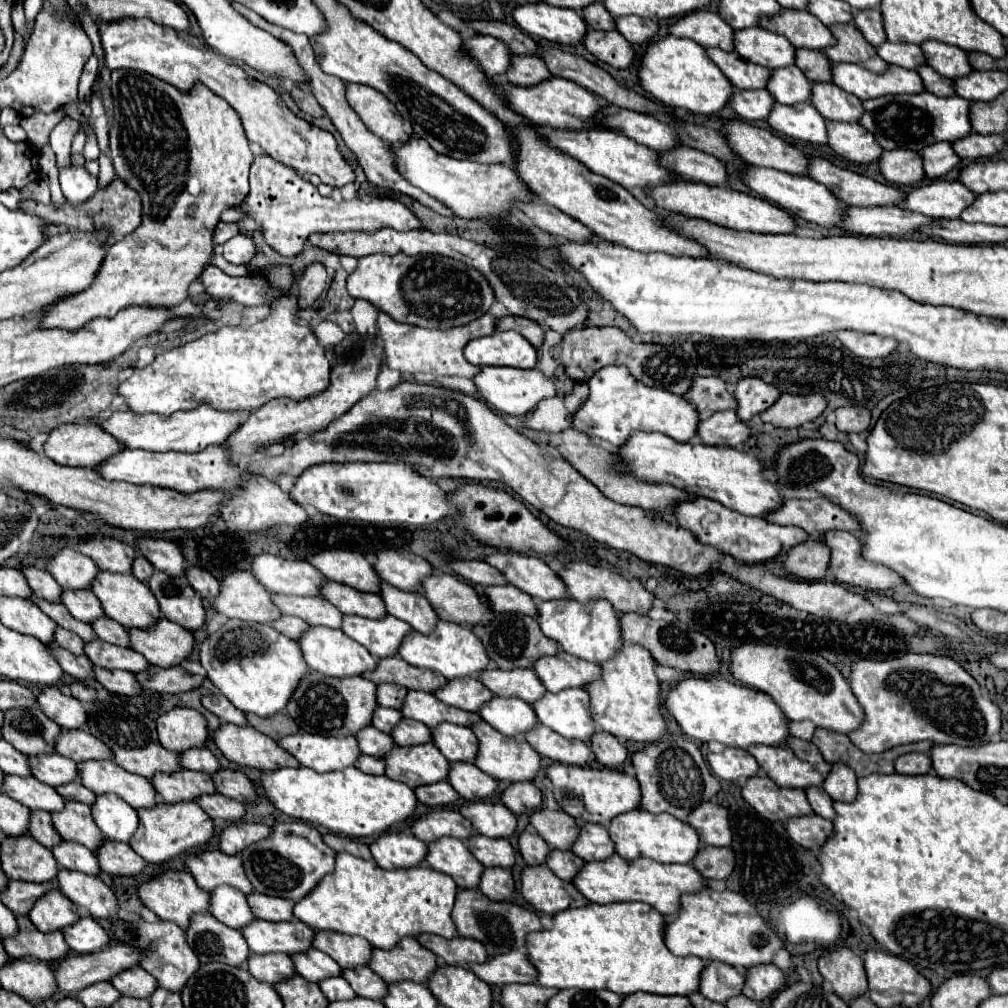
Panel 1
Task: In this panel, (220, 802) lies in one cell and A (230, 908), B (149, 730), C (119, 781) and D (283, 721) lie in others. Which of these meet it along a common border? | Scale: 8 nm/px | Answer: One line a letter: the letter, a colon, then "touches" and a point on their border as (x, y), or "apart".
A: apart
B: apart
C: apart
D: apart

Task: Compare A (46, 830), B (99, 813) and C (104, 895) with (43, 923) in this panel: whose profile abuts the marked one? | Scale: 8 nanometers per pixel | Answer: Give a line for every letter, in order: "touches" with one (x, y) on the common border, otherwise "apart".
A: apart
B: apart
C: touches (71, 900)

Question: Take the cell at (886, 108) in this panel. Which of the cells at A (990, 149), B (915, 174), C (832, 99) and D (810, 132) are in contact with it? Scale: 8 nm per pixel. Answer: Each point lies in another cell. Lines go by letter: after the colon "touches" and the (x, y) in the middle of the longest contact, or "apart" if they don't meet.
A: touches (962, 138)
B: touches (902, 149)
C: touches (861, 112)
D: apart

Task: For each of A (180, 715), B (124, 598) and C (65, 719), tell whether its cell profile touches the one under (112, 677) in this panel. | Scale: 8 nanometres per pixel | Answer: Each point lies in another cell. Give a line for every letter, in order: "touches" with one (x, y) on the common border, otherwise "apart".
A: apart
B: apart
C: apart

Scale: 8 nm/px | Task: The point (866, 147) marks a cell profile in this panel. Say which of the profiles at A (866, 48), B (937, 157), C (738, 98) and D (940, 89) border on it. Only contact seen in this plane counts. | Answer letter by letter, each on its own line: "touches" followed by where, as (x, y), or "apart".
A: apart
B: apart
C: apart
D: apart

